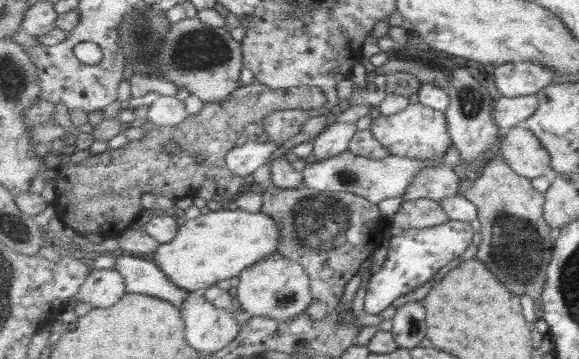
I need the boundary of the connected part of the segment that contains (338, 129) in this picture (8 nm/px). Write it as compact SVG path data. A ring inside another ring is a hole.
M332 122L312 141L311 159L317 161L327 160L347 152L350 142L357 131L356 125L352 122Z

